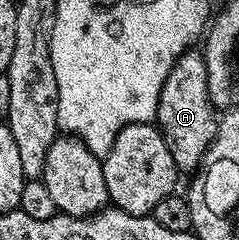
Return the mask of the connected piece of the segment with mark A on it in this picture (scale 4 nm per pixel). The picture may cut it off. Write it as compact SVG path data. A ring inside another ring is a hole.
M193 48L177 60L174 68L170 68L166 84L162 84L162 92L158 96L154 119L160 135L166 140L166 148L170 148L170 156L174 156L177 171L195 171L201 165L204 153L216 139L218 122L215 117L212 119L212 114L214 107L208 99L204 56L199 49Z

